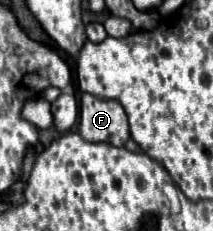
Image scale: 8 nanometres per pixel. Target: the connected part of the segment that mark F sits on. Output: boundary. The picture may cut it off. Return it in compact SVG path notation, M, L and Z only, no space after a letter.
M92 94L80 96L80 136L88 142L108 142L124 146L130 138L128 118L120 102L102 100Z

